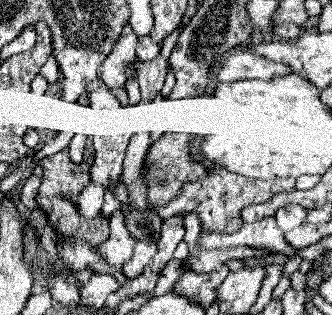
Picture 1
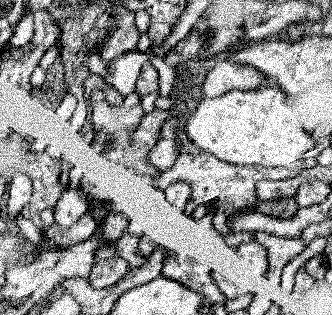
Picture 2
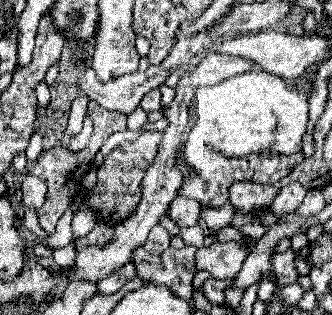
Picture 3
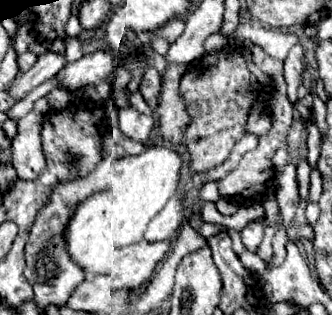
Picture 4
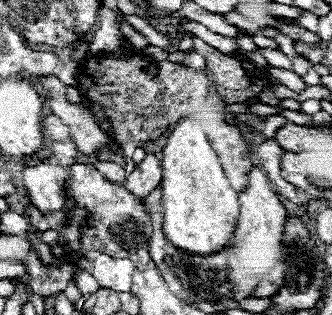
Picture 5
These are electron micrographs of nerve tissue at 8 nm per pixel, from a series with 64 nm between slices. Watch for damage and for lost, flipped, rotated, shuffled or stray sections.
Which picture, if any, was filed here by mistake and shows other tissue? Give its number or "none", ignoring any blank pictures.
none

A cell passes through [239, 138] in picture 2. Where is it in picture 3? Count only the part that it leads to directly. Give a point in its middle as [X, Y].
[253, 114]

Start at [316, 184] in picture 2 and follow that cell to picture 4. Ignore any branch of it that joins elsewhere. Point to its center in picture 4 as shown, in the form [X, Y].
[28, 157]

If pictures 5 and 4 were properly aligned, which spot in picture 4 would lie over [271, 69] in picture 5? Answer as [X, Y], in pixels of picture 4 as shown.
[276, 203]

